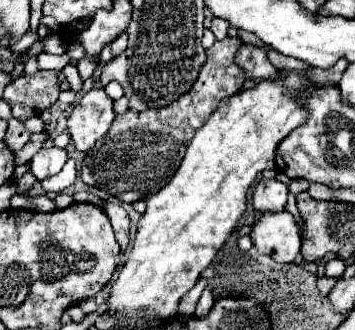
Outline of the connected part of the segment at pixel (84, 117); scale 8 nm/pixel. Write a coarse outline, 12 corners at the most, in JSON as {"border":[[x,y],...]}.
{"border":[[104,88],[86,92],[68,116],[76,150],[90,152],[114,116]]}

